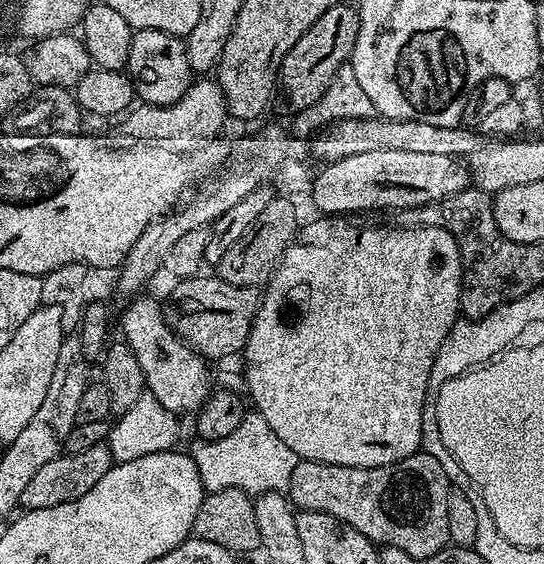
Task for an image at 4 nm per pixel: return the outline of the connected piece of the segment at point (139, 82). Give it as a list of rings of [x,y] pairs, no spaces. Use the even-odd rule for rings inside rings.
[[[140,28],[132,31],[126,75],[136,97],[144,105],[169,106],[177,102],[191,89],[193,73],[187,60],[187,45],[180,37],[165,34],[161,30]]]

